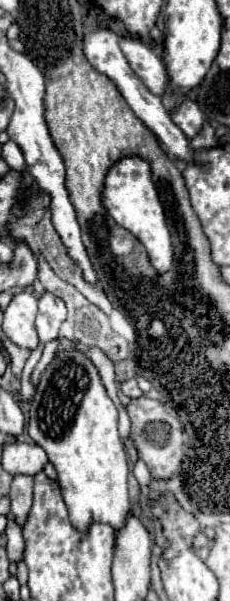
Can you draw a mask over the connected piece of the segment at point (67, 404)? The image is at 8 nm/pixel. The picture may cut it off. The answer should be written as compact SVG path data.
M61 349L55 353L53 361L43 371L35 397L31 401L27 431L31 439L45 449L49 461L57 469L57 481L63 493L63 501L69 509L71 523L79 531L85 531L91 521L101 521L119 531L125 525L125 517L129 511L127 451L117 431L117 407L107 395L99 371L87 355L75 349Z

